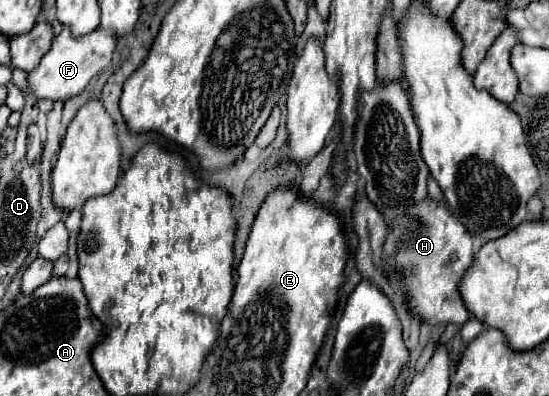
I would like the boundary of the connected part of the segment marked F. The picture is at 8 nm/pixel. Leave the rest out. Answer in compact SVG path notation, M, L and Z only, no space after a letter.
M64 26L60 36L54 38L52 48L42 58L38 68L28 74L30 90L36 94L36 98L50 98L50 100L66 100L78 96L88 86L88 82L110 64L116 44L118 34L110 34L110 30L96 28L94 32L76 38L72 36L70 28Z

